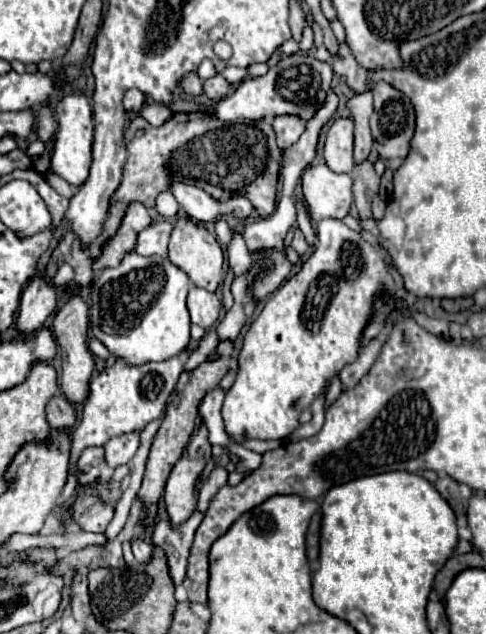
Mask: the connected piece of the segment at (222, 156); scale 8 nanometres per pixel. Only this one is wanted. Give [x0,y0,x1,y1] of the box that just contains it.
[47,113,281,287]

